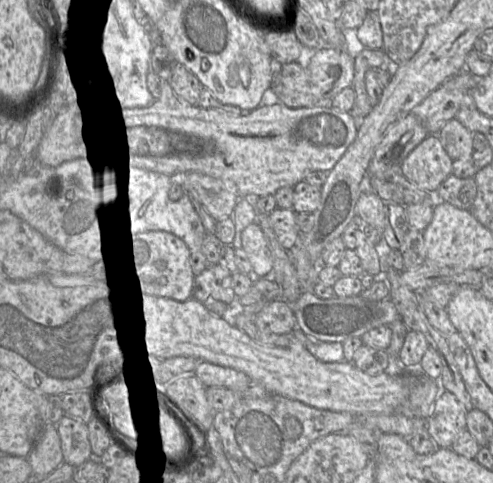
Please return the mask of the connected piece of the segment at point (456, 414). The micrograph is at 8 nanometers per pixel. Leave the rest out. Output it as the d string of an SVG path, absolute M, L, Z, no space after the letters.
M442 390L427 418L427 431L440 448L450 448L466 430L468 410L454 394Z

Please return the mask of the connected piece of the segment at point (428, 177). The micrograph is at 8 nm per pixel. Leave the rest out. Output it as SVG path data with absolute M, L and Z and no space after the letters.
M428 135L402 164L402 175L409 183L426 191L436 191L452 175L453 159L437 135Z

